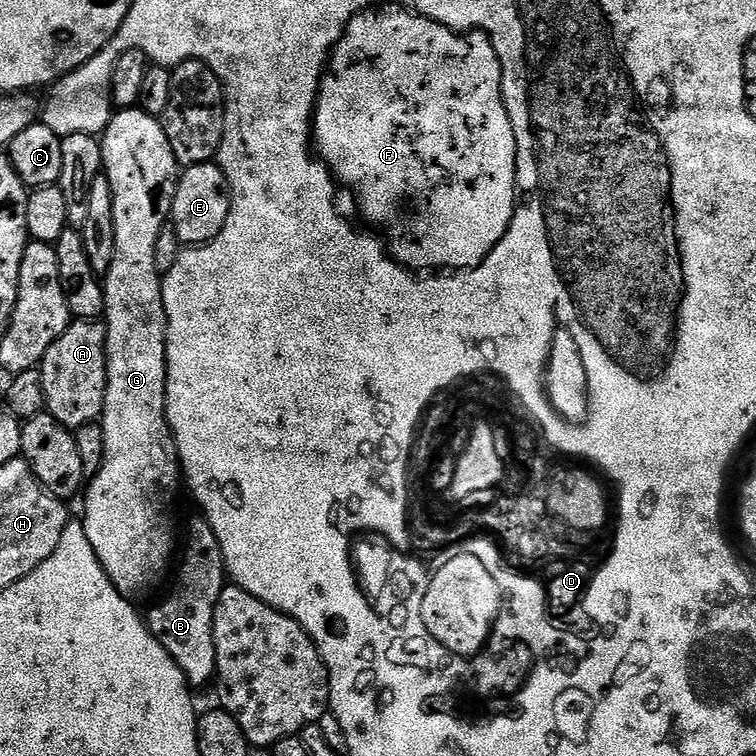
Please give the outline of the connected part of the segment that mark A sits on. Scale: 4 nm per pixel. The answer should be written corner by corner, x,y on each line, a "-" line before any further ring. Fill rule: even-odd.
73,319
58,342
46,350
38,371
42,378
44,407
62,426
78,429
103,417
108,385
108,330
95,320

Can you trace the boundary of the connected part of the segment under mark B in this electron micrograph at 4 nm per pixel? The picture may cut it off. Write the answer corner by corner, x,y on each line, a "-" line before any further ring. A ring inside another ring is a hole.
203,518
188,524
188,545
184,548
184,561
176,576
172,593
161,604
146,612
148,629
154,638
178,662
182,674
193,689
203,684
211,685
216,675
216,651
214,650
214,610
218,598
226,587
226,569
222,558
222,546
208,521

